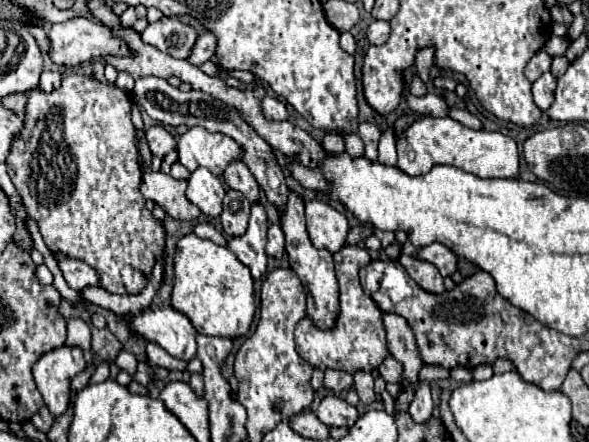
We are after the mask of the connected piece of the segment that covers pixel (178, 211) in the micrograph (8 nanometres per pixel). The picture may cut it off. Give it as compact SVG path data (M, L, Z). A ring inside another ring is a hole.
M145 171L141 193L145 199L155 201L173 219L197 219L201 211L185 197L187 181L173 179L163 171Z

